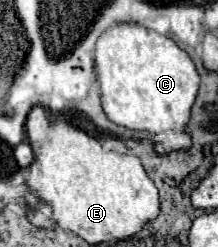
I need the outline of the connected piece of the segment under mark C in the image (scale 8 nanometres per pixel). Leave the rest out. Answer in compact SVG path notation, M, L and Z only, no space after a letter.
M134 22L116 24L110 30L106 30L96 42L96 70L100 78L102 108L112 122L132 130L152 132L152 140L156 142L156 152L160 154L166 154L170 150L190 148L190 136L184 132L184 126L190 118L190 108L198 92L200 76L188 52L182 50L172 38L158 34L156 30L148 30L142 24Z

